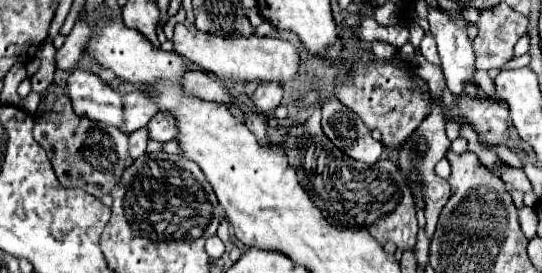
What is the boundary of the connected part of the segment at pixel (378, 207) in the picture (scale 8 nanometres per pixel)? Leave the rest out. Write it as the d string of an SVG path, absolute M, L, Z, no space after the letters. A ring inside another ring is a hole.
M316 110L306 122L286 128L280 144L288 156L288 164L296 170L298 182L304 186L310 200L314 200L316 208L320 208L324 218L330 218L334 226L366 228L380 246L394 242L402 252L416 244L418 224L414 196L394 160L384 156L372 166L350 160L350 156L330 144L320 126L320 110ZM308 148L314 148L312 156L308 156Z

